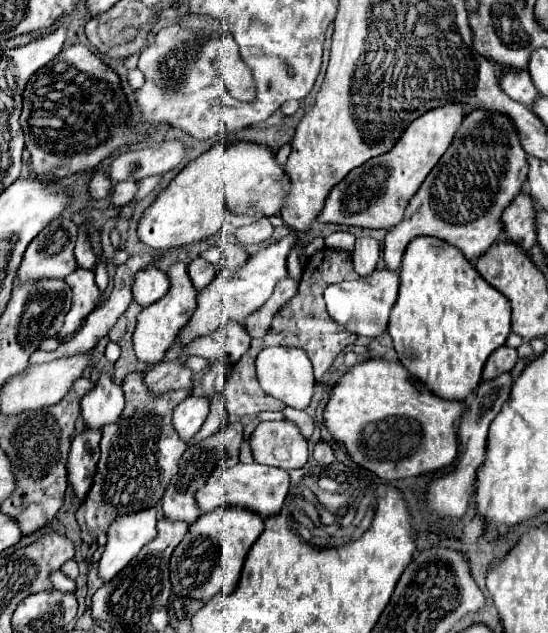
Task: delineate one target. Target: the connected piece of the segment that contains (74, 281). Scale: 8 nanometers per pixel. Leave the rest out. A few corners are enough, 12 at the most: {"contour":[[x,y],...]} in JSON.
{"contour":[[76,269],[64,281],[72,309],[58,339],[78,331],[102,301],[94,271]]}

